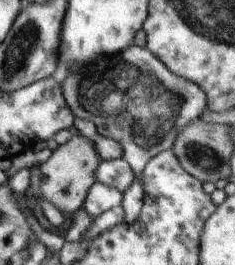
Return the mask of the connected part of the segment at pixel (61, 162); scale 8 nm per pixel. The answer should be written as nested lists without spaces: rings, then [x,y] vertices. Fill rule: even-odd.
[[[80,133],[73,135],[66,143],[58,145],[47,161],[38,166],[41,170],[40,196],[55,205],[63,216],[72,218],[75,211],[83,207],[90,187],[98,181],[96,171],[101,162],[91,139]]]

